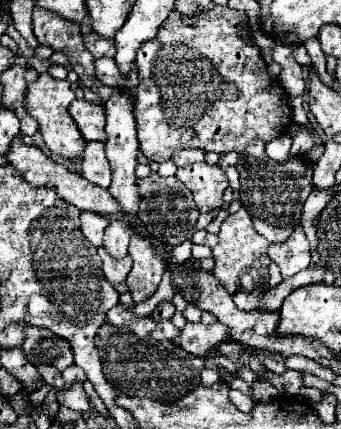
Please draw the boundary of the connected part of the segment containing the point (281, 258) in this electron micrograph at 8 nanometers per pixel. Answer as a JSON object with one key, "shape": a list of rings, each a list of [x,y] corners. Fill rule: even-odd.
{"shape":[[[297,227],[297,231],[285,243],[271,245],[267,255],[271,257],[271,261],[275,261],[279,265],[283,279],[293,277],[295,273],[309,267],[309,263],[311,263],[309,241],[305,239],[305,233],[301,227]]]}

